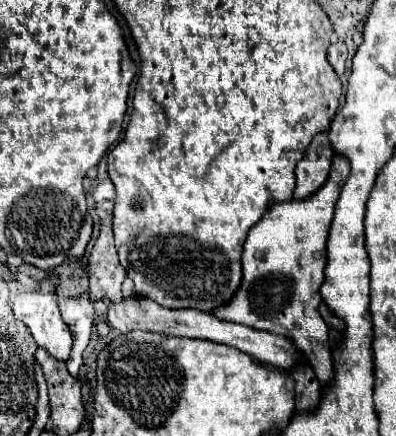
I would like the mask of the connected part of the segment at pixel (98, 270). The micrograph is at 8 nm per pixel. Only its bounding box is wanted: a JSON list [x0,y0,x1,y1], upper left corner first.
[85,202,127,302]

